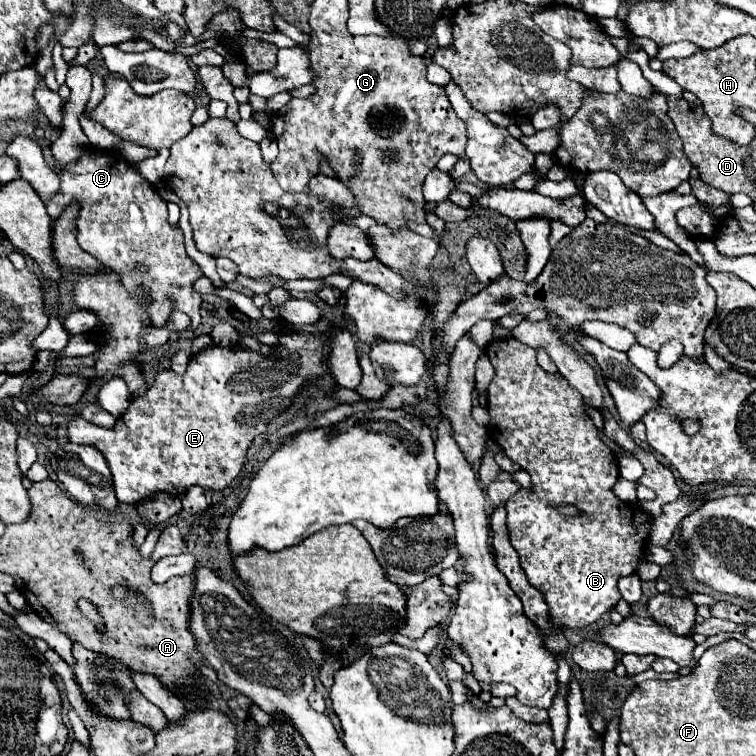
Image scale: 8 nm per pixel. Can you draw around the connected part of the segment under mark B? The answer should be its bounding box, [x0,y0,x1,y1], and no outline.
[485,336,651,628]

